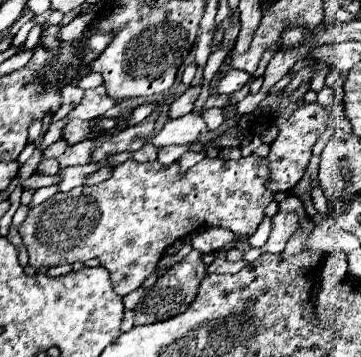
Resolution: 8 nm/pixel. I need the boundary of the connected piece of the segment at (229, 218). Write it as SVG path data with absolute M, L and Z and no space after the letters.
M256 154L240 160L204 158L184 176L180 176L178 164L164 168L158 160L144 164L128 160L116 166L112 178L102 184L58 192L30 208L18 232L32 268L98 258L100 266L110 272L112 288L126 296L140 288L154 272L166 248L186 234L208 226L222 226L234 234L252 236L264 218L264 208L274 198L264 186L266 176L268 158Z

